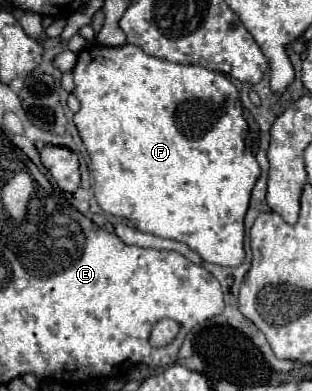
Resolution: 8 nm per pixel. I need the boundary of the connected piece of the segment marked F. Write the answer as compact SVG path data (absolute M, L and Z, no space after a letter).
M97 43L83 47L79 51L79 59L73 69L73 79L75 79L73 93L81 103L81 109L73 115L73 121L77 125L79 137L83 139L83 145L87 147L89 157L91 157L93 179L95 179L95 197L97 197L99 207L109 215L129 219L133 223L133 227L137 227L143 233L151 233L151 235L157 235L163 239L175 239L175 241L185 243L189 249L197 251L203 257L203 261L207 261L207 263L217 263L223 267L239 267L245 261L243 219L249 209L251 192L259 179L261 169L251 150L251 139L245 138L247 121L243 119L241 109L239 109L239 117L237 117L237 99L239 99L237 87L225 75L221 75L217 71L205 69L201 65L181 65L181 63L157 59L157 57L145 55L141 47L135 47L131 43L125 43L121 47L103 47Z

